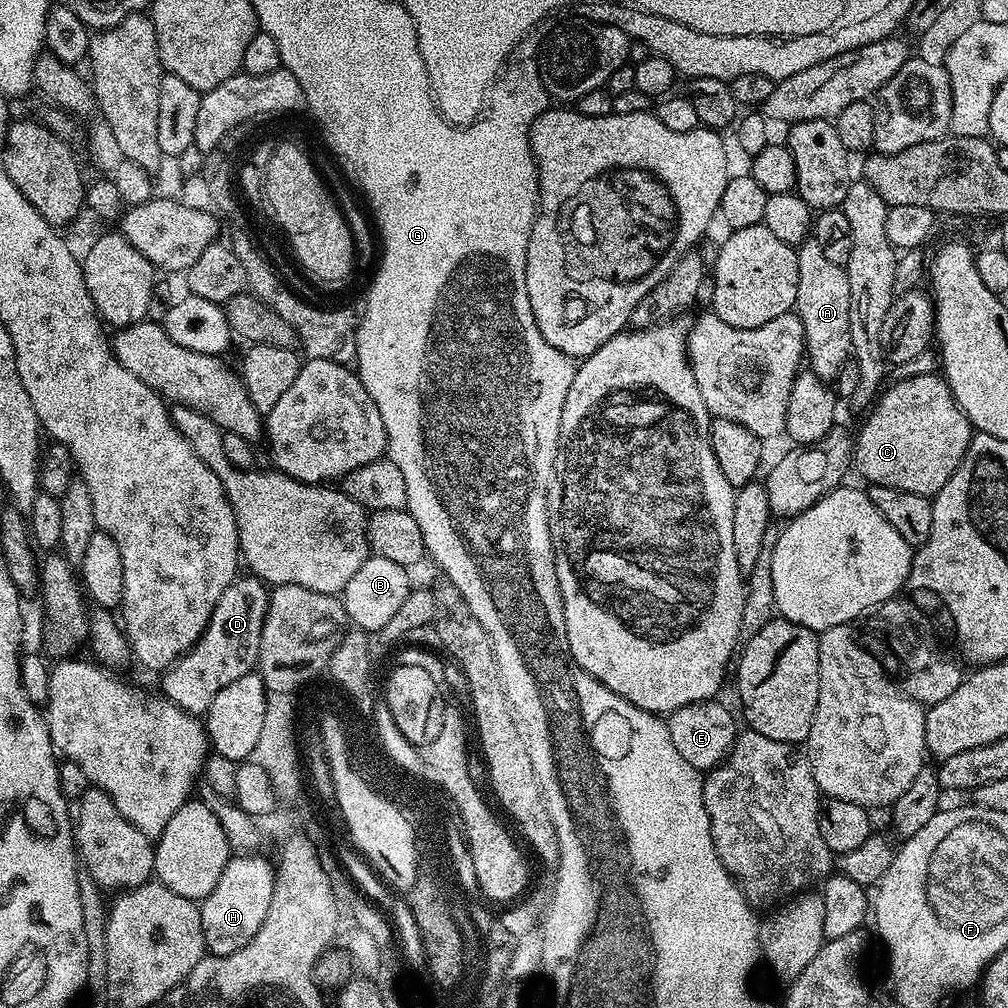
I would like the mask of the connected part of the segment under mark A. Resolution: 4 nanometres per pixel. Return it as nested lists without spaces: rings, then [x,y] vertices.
[[[810,238],[796,248],[796,257],[798,258],[798,294],[794,311],[802,322],[806,364],[818,379],[835,382],[852,354],[850,346],[850,278],[845,265],[827,260],[822,255],[818,242],[814,242]]]

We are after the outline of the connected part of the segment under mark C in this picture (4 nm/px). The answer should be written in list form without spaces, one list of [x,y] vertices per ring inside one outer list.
[[[927,372],[890,384],[867,413],[868,421],[861,426],[860,433],[855,433],[855,471],[857,468],[869,485],[881,484],[935,497],[962,462],[974,429],[952,397],[943,375]]]

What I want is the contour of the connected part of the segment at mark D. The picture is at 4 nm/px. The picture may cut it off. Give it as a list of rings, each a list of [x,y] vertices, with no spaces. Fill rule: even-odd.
[[[251,574],[241,575],[230,586],[226,586],[198,642],[161,675],[164,676],[160,680],[163,699],[184,712],[204,714],[210,702],[214,702],[214,694],[218,694],[218,690],[230,686],[230,682],[238,682],[238,678],[253,671],[260,659],[260,639],[268,613],[269,595],[264,581],[257,580]]]

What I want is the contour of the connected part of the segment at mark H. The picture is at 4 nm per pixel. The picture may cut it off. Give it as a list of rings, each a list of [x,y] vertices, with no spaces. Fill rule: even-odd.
[[[233,855],[222,870],[222,878],[218,878],[218,886],[210,890],[205,900],[199,901],[204,947],[211,955],[225,956],[234,954],[234,950],[242,950],[242,946],[246,946],[246,942],[258,934],[258,926],[262,926],[266,910],[270,910],[276,868],[273,861],[271,864],[266,857],[260,855]]]

